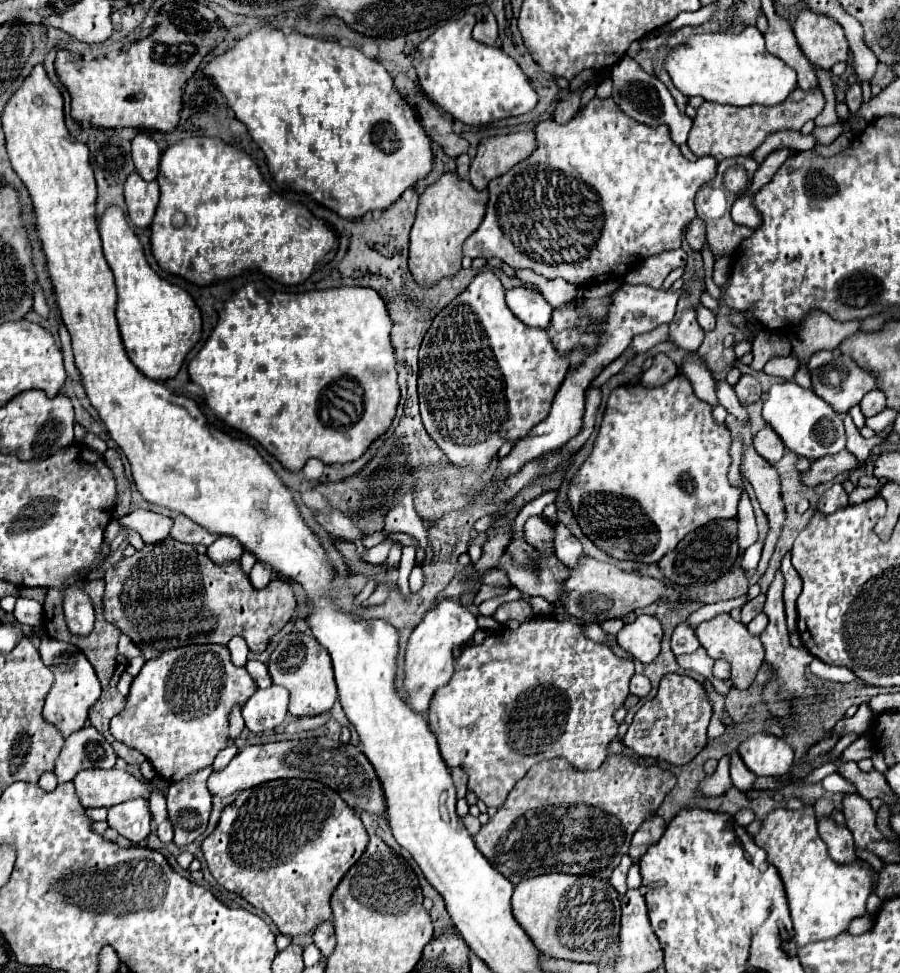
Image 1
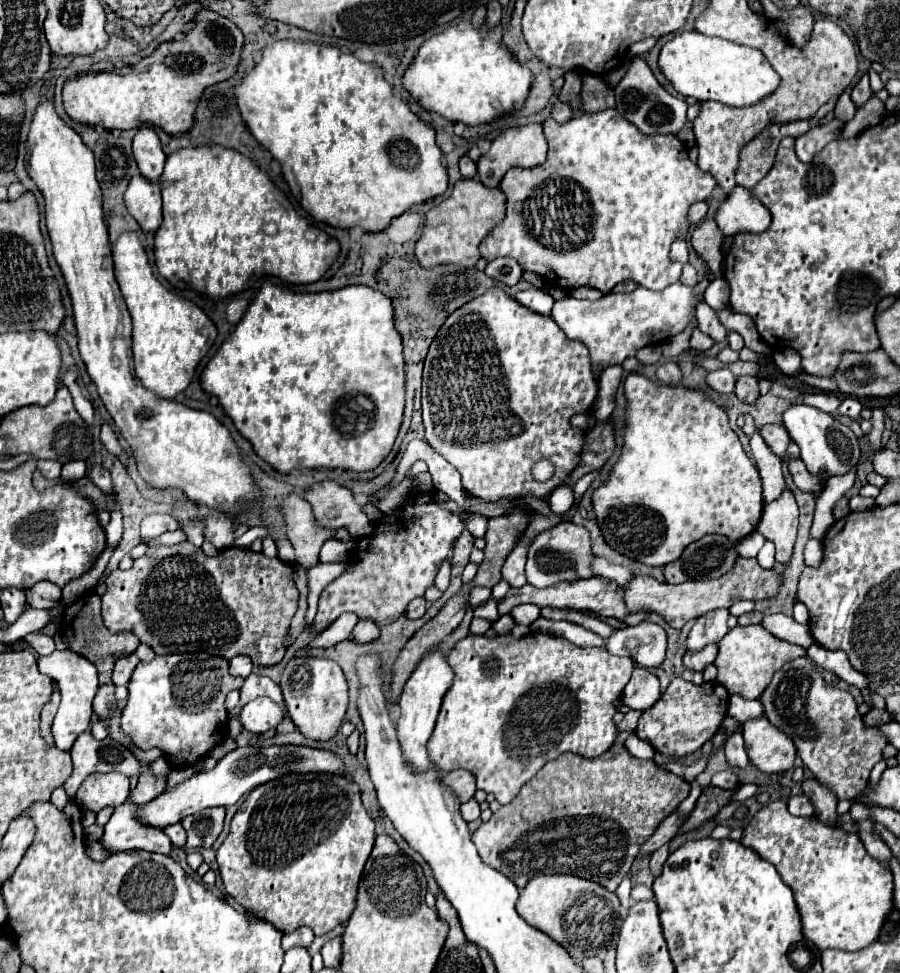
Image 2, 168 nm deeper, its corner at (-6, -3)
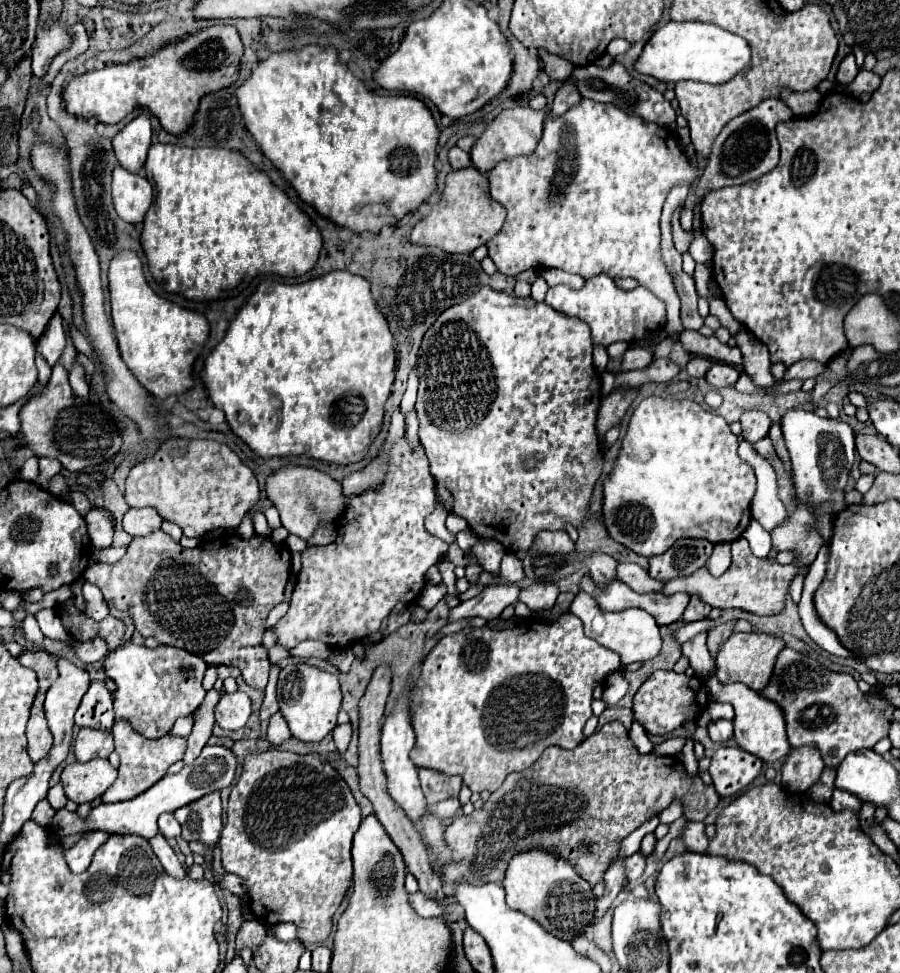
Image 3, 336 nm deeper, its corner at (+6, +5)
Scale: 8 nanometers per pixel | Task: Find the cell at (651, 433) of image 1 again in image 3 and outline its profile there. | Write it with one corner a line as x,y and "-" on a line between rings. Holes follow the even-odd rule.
660,396
644,398
628,422
620,454
602,484
602,518
610,538
646,558
664,554
684,536
706,538
712,544
740,538
752,520
750,502
754,498
756,478
752,468
744,464
736,452
738,438
722,416
704,410
692,400
668,400

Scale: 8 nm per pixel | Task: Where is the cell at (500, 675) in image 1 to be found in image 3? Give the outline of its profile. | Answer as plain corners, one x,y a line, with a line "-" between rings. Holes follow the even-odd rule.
564,614
562,618
558,618
552,624
540,624
540,622
532,622
532,624
524,624
524,626
516,626
516,628
508,628
508,630
490,630
490,628
472,628
466,632
456,632
456,634
446,634
444,638
438,640
438,644
430,650
430,654
424,658
422,664
422,674
416,682
420,682
420,690
416,690
416,706
412,706
412,726
416,730
416,744
412,748
412,762
416,766
422,768
432,768
444,774
460,774
464,778
464,784
472,790
472,792
494,792
502,786
504,778
510,772
522,772
526,768
530,768
540,754
544,752
544,748
548,746
562,746
566,750
576,748
578,744
584,742
584,724
586,720
592,716
592,692
596,686
604,684
604,680
614,672
620,670
622,662
620,656
614,654
612,650
600,646
598,642
594,642
592,638
588,638
584,634
582,622
578,616
574,614

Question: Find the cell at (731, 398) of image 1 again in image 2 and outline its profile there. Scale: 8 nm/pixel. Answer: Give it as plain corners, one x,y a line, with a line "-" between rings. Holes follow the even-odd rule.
756,432
750,440
752,446
752,456
756,460
756,466
760,470
760,478
762,478
762,498
764,502
772,502
780,496
780,492
786,490
786,482
782,476
782,458
776,458
770,448
766,446
766,442
762,442
760,434

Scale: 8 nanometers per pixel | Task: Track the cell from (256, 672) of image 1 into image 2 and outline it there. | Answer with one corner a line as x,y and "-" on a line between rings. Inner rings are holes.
250,674
250,676
244,680
244,686
240,688
240,704
229,713
229,720
240,712
246,702
250,702
250,700
254,700
254,698
258,698
258,696
266,696
266,698
270,696
276,704
280,704
282,710
286,710
284,700
282,700
282,690
280,690
280,686
274,684
270,678
262,678
262,676

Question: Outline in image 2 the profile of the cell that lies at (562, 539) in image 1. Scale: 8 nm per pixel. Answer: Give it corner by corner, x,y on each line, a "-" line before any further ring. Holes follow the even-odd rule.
594,558
594,564
592,564
592,570
596,572
596,576
602,576
602,578
610,578
610,580
616,580
620,586
626,586
634,574
628,572
624,566
618,566
618,564
612,564
604,558

